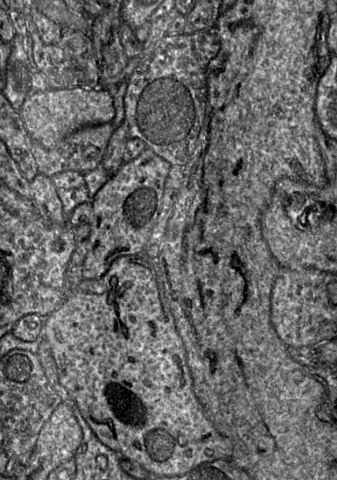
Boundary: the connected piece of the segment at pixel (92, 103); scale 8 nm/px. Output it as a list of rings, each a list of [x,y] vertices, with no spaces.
[[[102,87],[51,88],[31,92],[17,110],[32,141],[40,143],[45,148],[53,148],[66,135],[80,127],[110,123],[116,113],[113,96]]]

